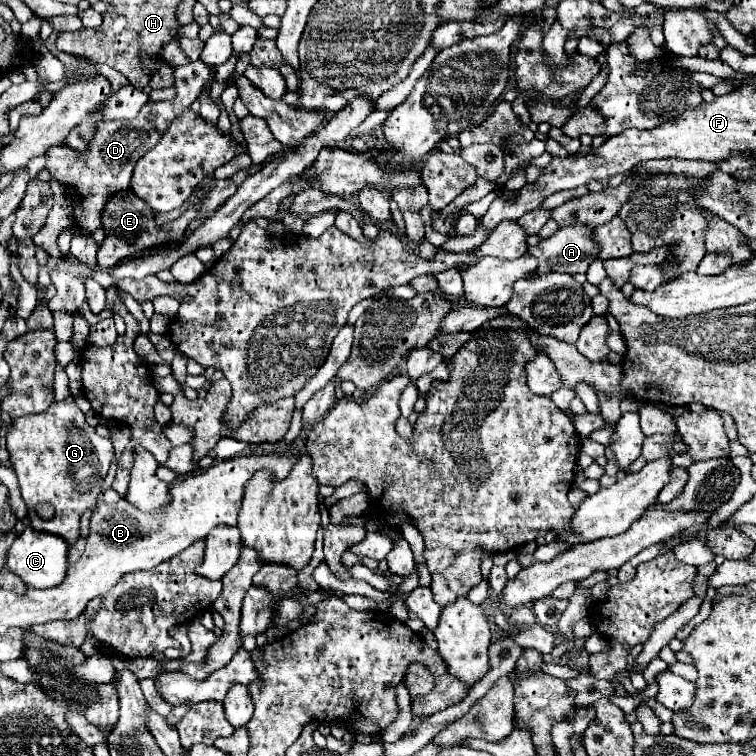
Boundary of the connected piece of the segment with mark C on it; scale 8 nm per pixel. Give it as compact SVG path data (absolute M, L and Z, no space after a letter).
M25 527L25 531L15 537L5 565L9 567L9 571L17 573L25 581L25 585L31 585L35 589L55 587L65 579L65 573L69 569L69 543L59 535Z

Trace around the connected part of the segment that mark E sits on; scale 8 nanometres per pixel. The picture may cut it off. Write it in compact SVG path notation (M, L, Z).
M125 189L117 195L113 195L103 213L101 213L101 227L105 231L105 239L99 243L99 251L97 251L97 265L99 267L113 267L117 261L125 259L125 257L133 257L137 255L139 251L145 251L149 247L157 247L157 245L167 245L171 241L177 241L181 237L185 237L185 231L187 227L197 219L197 213L203 205L205 197L201 197L199 201L191 203L187 201L185 205L185 213L181 213L181 217L173 219L173 221L167 221L165 225L157 225L157 219L155 219L155 211L149 209L145 205L145 201L141 201L133 189Z

